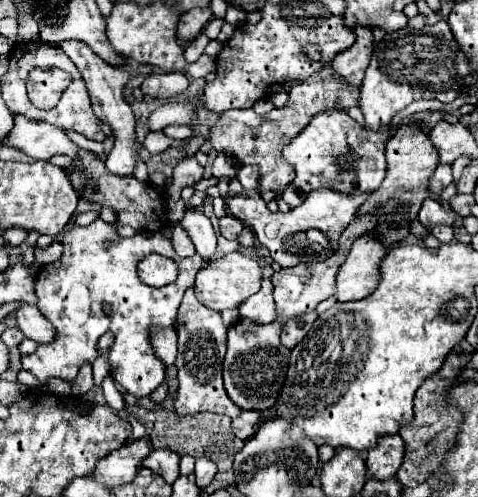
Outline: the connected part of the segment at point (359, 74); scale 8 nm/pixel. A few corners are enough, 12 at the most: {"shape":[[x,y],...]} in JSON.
{"shape":[[358,28],[354,46],[336,54],[330,68],[360,86],[372,56],[372,32]]}

